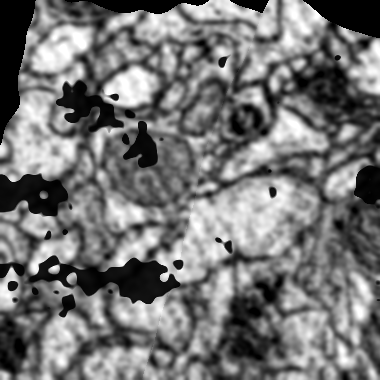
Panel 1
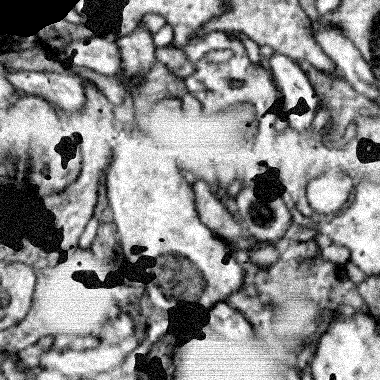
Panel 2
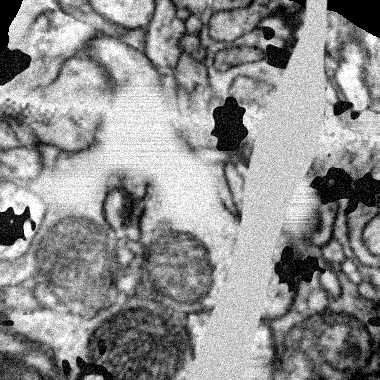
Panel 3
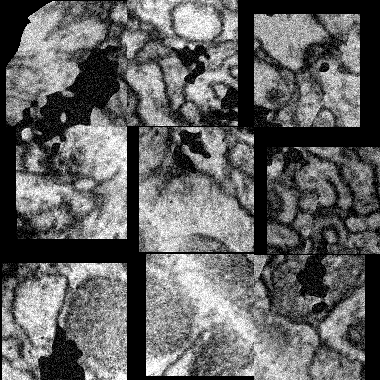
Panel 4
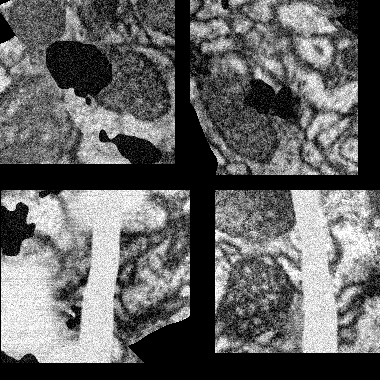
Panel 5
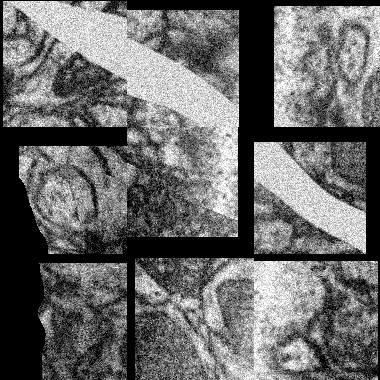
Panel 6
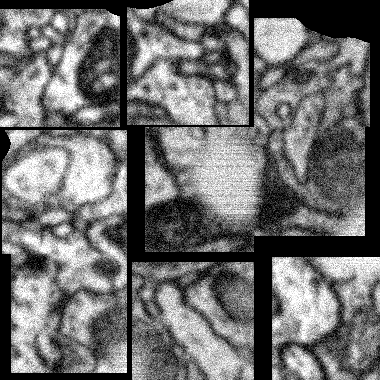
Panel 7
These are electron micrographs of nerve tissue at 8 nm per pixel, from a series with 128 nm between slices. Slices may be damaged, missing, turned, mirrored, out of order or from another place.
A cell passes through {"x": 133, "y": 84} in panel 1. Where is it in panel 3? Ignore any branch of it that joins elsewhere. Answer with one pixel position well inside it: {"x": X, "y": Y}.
{"x": 351, "y": 84}

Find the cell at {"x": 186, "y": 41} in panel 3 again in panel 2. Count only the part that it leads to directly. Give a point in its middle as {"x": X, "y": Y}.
{"x": 175, "y": 59}

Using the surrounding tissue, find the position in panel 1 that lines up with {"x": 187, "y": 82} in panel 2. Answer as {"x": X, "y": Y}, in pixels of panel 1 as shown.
{"x": 98, "y": 195}

